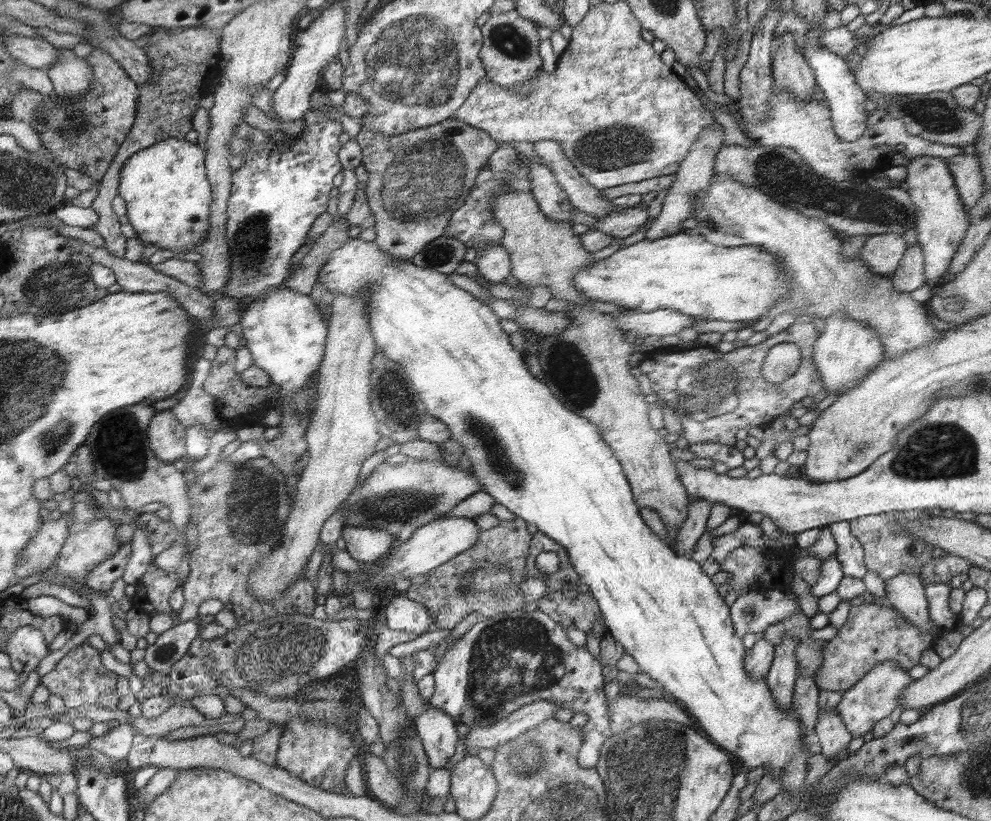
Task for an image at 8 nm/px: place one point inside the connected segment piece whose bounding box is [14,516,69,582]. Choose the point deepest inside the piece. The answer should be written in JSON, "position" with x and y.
{"position":[41,553]}

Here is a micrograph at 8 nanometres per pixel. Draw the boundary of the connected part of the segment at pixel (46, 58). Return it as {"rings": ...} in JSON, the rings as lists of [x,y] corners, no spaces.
{"rings":[[[11,32],[6,35],[5,42],[9,45],[9,51],[18,57],[20,64],[47,72],[49,66],[57,59],[58,49],[46,39]]]}

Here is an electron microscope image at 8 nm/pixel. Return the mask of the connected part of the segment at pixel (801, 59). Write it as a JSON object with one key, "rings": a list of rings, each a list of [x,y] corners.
{"rings":[[[792,31],[784,32],[772,55],[771,71],[778,89],[790,91],[802,101],[812,99],[817,82],[803,51],[798,48]]]}

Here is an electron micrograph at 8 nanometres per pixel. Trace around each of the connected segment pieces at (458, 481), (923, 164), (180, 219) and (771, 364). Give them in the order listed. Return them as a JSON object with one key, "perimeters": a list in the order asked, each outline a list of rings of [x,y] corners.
{"perimeters":[[[[445,457],[445,459],[441,458],[441,460],[426,461],[418,461],[415,459],[408,458],[406,462],[397,465],[392,465],[389,462],[384,461],[384,463],[374,468],[374,472],[369,476],[369,478],[366,478],[362,486],[358,486],[358,488],[355,488],[354,492],[351,492],[349,498],[346,499],[346,502],[342,504],[343,507],[346,506],[346,510],[343,514],[345,520],[344,525],[381,528],[391,533],[395,539],[398,539],[398,534],[402,526],[404,526],[404,524],[411,524],[416,526],[417,528],[424,526],[425,524],[428,524],[433,520],[442,518],[442,514],[444,514],[446,511],[449,511],[451,508],[454,508],[454,506],[456,506],[456,504],[458,504],[461,500],[464,500],[465,498],[472,496],[472,494],[474,494],[475,492],[482,490],[484,490],[484,486],[482,486],[481,482],[478,481],[478,478],[476,478],[476,476],[474,476],[470,472],[463,472],[463,470],[460,469],[460,467],[458,467],[455,461],[450,460],[447,457]]],[[[918,156],[910,159],[905,167],[907,177],[902,187],[910,194],[913,204],[917,206],[918,218],[915,229],[918,233],[918,246],[922,247],[925,259],[926,283],[937,287],[948,278],[954,254],[970,227],[969,214],[960,202],[953,173],[946,159]]],[[[166,139],[162,140],[160,143],[154,144],[153,147],[145,148],[125,163],[125,166],[121,170],[121,180],[120,180],[120,196],[125,201],[127,207],[126,221],[128,221],[134,231],[138,235],[138,239],[146,245],[156,245],[158,249],[172,251],[172,253],[177,254],[177,252],[184,253],[191,249],[194,249],[204,241],[206,235],[210,233],[210,218],[212,217],[212,182],[208,179],[207,169],[205,168],[205,151],[199,147],[198,143],[190,143],[185,141],[185,139]]],[[[794,343],[772,346],[764,359],[762,377],[767,382],[779,383],[790,378],[801,365],[801,350]]]]}

